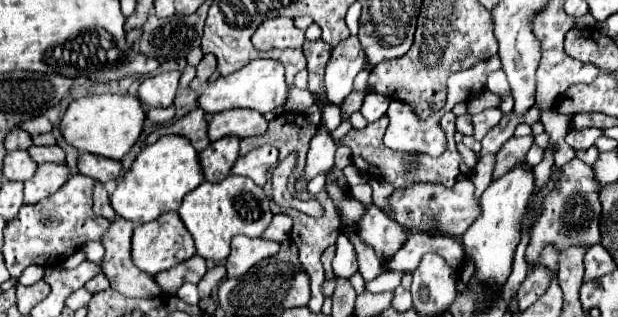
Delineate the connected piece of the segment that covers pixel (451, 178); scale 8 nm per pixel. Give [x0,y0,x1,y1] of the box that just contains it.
[336,111,462,189]

